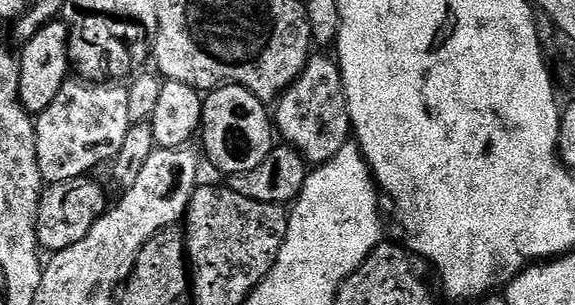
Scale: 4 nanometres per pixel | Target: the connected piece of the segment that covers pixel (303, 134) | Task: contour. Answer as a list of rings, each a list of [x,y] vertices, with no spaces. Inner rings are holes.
[[[315,54],[304,71],[277,99],[274,125],[281,135],[313,166],[334,157],[351,138],[348,102],[339,64],[333,58]]]

